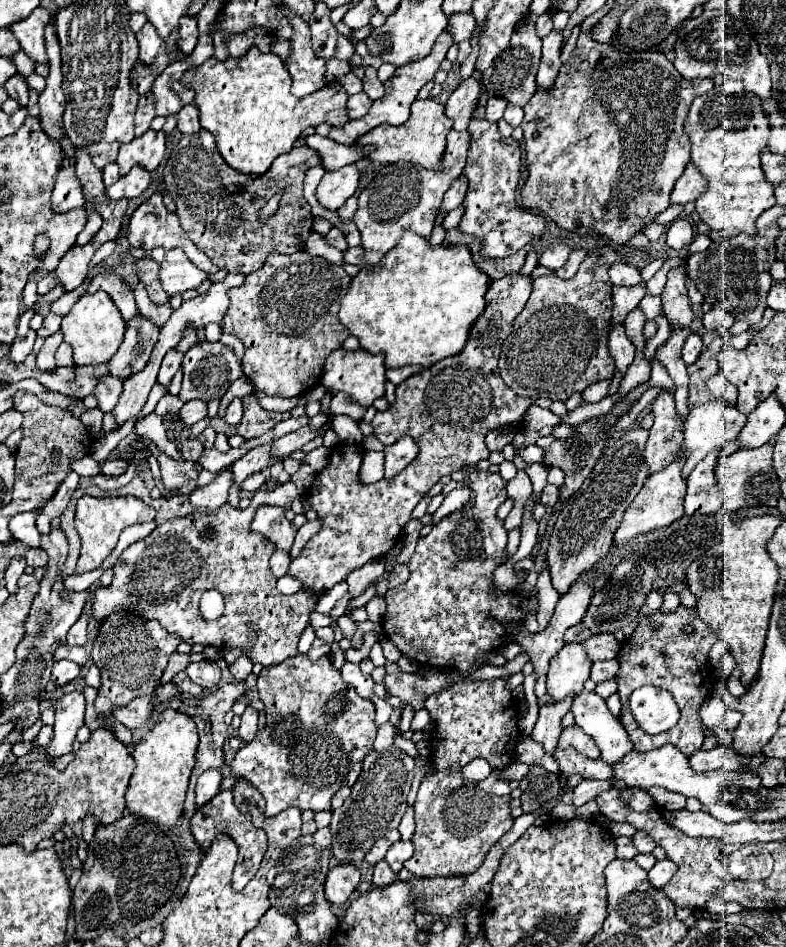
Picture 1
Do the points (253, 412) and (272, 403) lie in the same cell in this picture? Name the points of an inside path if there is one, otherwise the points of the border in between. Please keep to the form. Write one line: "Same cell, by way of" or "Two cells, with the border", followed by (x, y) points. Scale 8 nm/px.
Two cells, with the border (254, 392), (255, 395), (257, 395), (257, 397), (259, 398), (259, 403), (261, 404), (261, 407), (263, 407), (263, 409), (276, 412), (291, 412)

